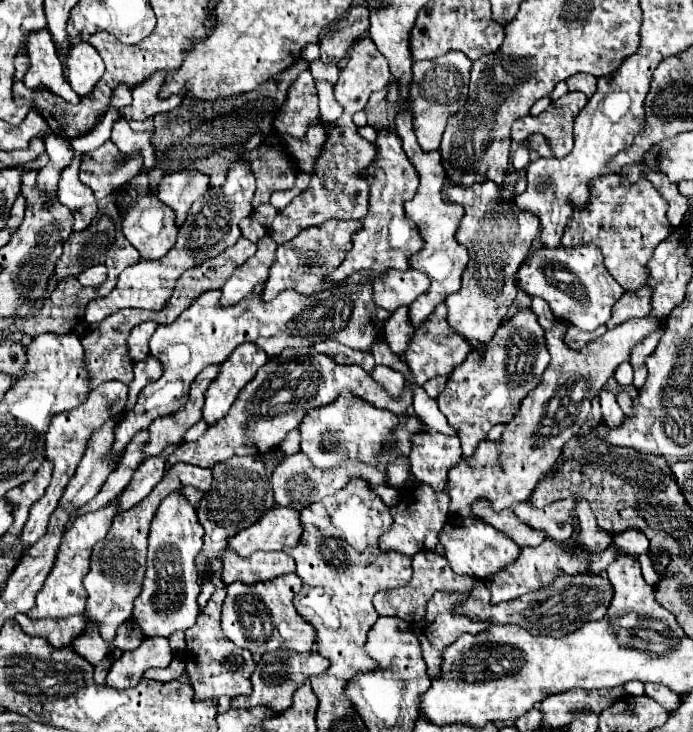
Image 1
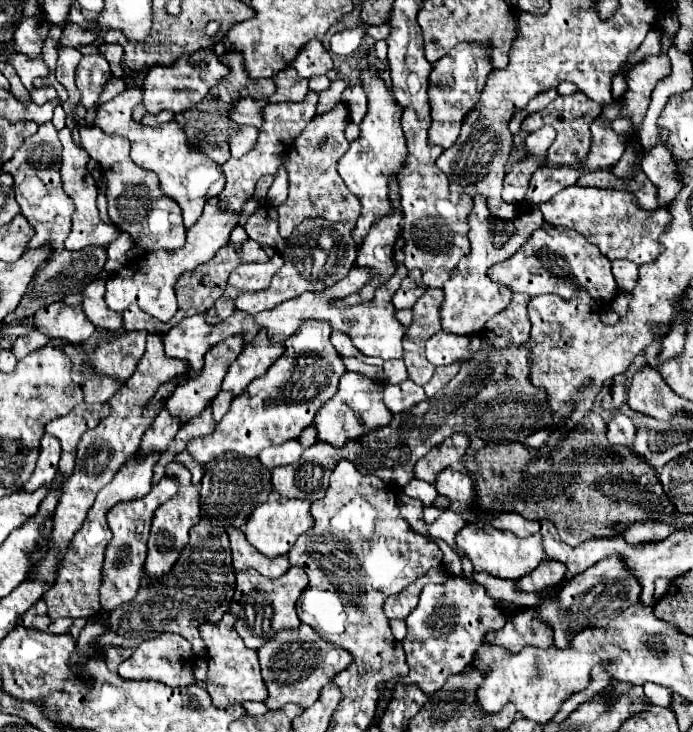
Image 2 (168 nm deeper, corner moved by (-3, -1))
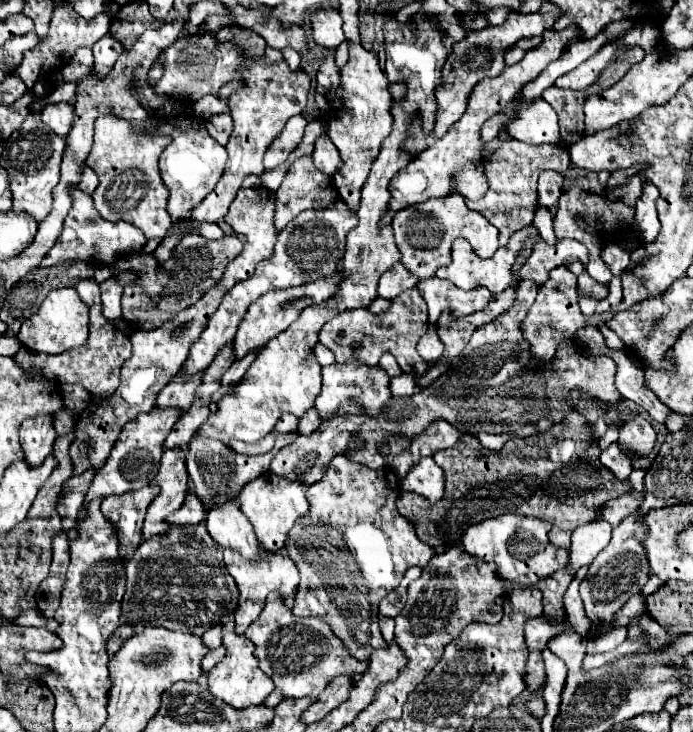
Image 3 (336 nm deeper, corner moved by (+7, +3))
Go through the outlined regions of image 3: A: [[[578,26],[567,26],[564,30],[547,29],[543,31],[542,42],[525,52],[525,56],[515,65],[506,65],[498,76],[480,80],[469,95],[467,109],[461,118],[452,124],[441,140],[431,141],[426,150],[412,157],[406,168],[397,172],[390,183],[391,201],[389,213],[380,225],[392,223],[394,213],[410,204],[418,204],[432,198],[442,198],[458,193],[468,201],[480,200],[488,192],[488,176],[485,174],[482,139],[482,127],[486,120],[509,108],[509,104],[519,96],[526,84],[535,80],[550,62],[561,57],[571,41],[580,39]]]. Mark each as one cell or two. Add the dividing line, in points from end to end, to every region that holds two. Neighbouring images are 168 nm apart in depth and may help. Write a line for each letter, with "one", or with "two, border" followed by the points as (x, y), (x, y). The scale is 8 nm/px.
A: one

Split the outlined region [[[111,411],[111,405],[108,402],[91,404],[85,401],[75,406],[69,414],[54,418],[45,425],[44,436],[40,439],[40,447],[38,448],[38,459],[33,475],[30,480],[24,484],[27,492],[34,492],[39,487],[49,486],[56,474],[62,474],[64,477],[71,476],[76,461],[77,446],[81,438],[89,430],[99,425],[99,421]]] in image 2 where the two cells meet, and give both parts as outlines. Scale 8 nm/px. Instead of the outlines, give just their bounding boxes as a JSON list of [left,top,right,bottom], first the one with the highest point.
[[45,401,111,476],[24,433,62,493]]

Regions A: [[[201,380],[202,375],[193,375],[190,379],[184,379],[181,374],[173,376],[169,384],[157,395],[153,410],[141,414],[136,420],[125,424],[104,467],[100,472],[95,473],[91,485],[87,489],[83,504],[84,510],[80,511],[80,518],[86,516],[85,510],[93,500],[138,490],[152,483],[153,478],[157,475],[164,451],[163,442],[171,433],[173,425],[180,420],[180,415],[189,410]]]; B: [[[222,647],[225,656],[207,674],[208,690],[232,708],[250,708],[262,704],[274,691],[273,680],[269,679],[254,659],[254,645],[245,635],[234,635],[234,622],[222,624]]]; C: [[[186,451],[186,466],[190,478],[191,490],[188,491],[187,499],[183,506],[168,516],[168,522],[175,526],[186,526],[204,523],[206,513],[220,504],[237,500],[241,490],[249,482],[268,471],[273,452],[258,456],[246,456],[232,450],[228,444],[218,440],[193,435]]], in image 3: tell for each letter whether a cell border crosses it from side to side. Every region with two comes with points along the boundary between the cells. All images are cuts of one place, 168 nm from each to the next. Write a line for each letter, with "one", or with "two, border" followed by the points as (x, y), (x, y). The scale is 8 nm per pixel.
A: two, border (154, 408), (173, 408), (180, 414)
B: one
C: two, border (191, 489), (200, 501), (206, 512)

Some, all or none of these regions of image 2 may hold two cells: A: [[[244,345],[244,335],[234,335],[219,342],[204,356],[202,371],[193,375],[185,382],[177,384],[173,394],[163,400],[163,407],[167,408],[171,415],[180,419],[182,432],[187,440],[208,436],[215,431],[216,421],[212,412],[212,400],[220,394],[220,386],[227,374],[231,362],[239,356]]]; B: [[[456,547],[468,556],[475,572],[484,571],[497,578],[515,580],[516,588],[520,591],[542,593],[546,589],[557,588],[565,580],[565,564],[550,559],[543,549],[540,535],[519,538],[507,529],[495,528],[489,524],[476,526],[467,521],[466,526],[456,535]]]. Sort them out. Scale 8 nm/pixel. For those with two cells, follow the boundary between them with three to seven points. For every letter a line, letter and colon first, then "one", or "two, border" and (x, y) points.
A: two, border (210, 404), (187, 422), (181, 423)
B: two, border (549, 560), (541, 561), (531, 571), (522, 575), (516, 581)

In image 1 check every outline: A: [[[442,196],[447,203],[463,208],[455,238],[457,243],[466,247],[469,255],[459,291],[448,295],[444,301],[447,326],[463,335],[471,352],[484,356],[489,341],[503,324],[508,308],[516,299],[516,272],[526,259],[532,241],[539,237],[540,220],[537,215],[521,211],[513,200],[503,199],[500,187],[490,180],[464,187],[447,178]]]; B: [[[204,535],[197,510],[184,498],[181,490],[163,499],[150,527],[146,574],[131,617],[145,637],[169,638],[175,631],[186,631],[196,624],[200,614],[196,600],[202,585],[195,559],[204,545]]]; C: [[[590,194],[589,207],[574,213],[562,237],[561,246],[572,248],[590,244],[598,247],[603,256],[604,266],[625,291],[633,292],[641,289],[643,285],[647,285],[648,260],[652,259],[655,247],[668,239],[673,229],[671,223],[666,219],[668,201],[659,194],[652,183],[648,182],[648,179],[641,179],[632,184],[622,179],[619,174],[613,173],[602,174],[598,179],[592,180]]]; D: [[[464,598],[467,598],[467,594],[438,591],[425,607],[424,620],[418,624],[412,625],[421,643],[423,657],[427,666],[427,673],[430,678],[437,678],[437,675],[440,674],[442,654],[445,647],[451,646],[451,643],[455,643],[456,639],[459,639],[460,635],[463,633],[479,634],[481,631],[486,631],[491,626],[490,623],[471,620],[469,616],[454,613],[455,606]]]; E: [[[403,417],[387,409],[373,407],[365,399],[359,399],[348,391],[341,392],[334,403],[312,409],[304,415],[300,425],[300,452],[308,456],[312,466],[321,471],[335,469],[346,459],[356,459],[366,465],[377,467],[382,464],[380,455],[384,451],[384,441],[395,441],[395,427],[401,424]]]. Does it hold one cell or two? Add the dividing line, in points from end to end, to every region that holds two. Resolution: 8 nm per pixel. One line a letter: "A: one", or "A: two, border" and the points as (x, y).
A: one
B: one
C: one
D: one
E: one

